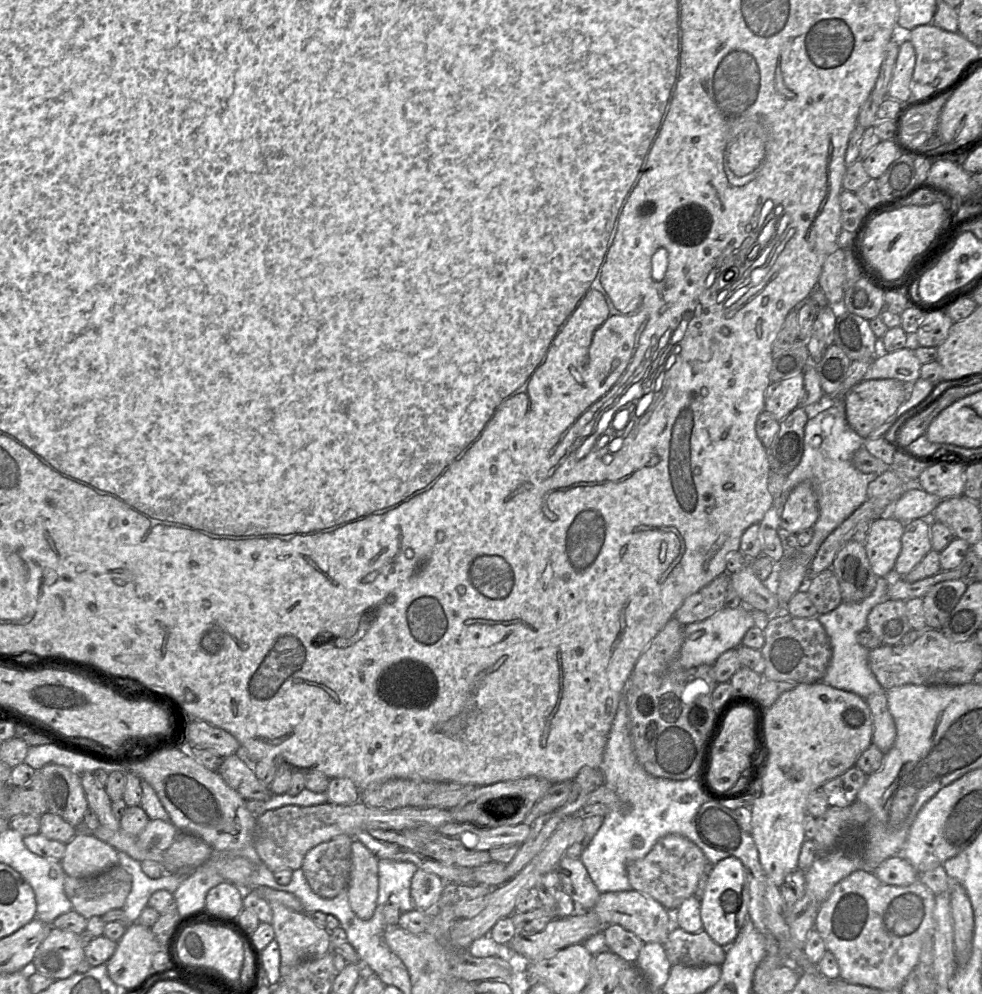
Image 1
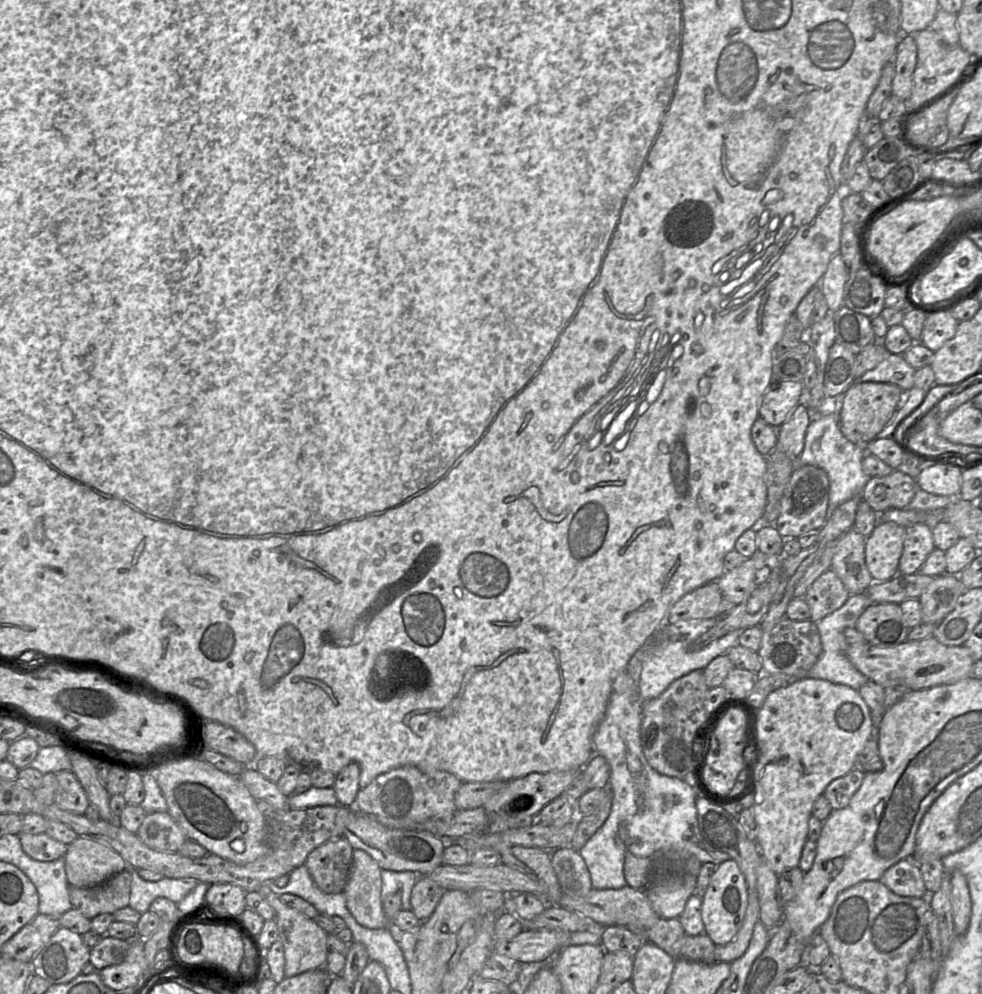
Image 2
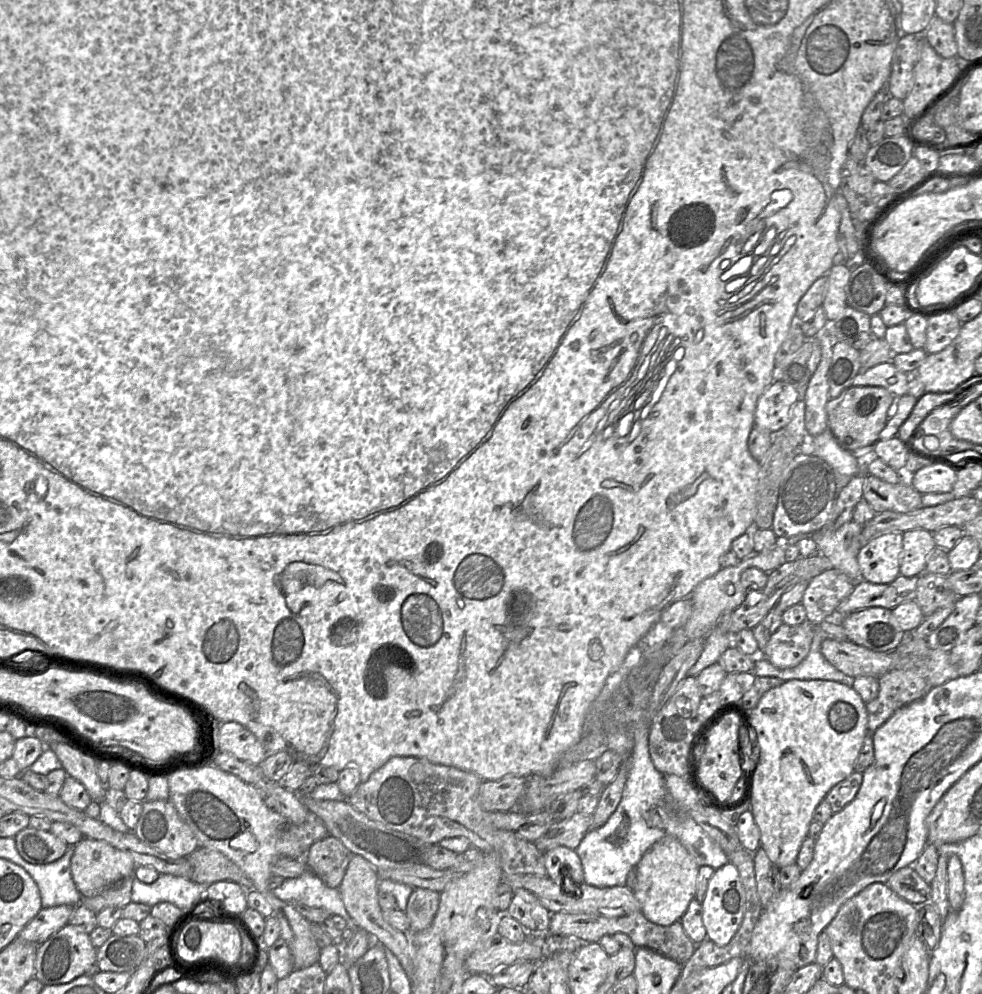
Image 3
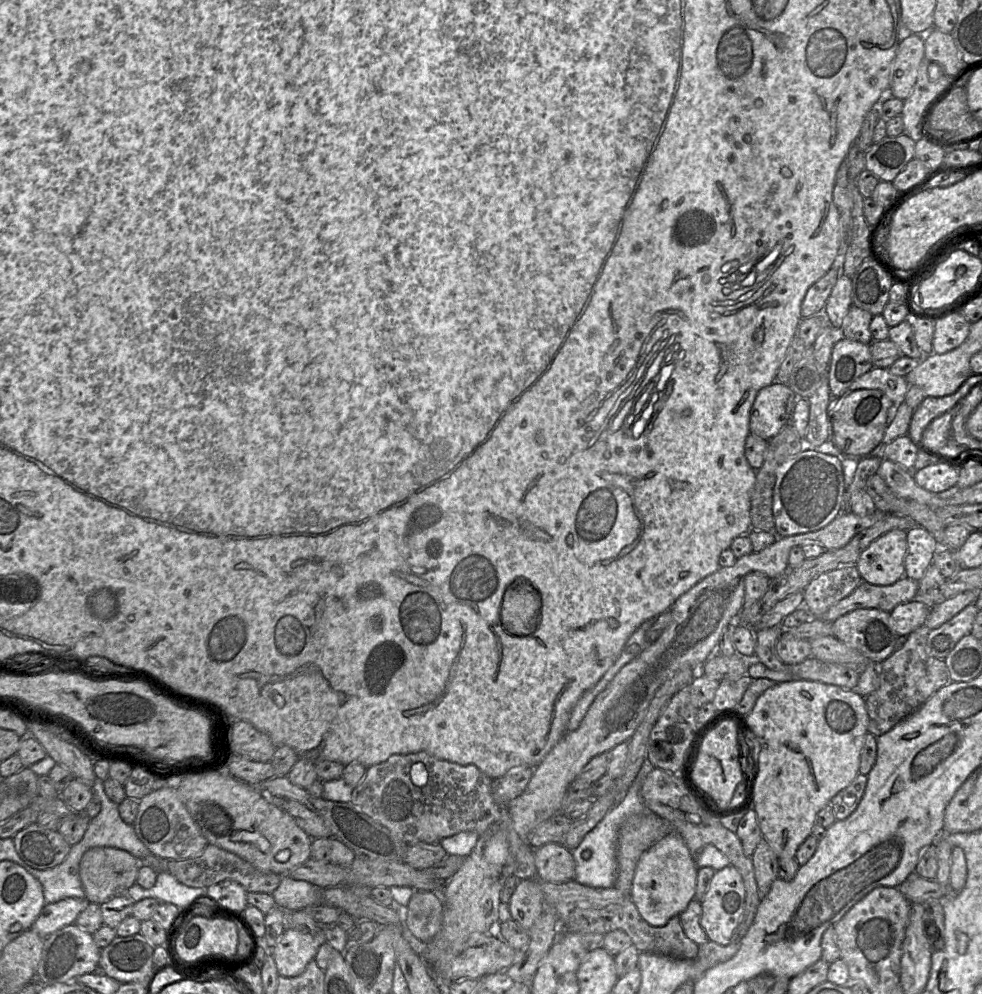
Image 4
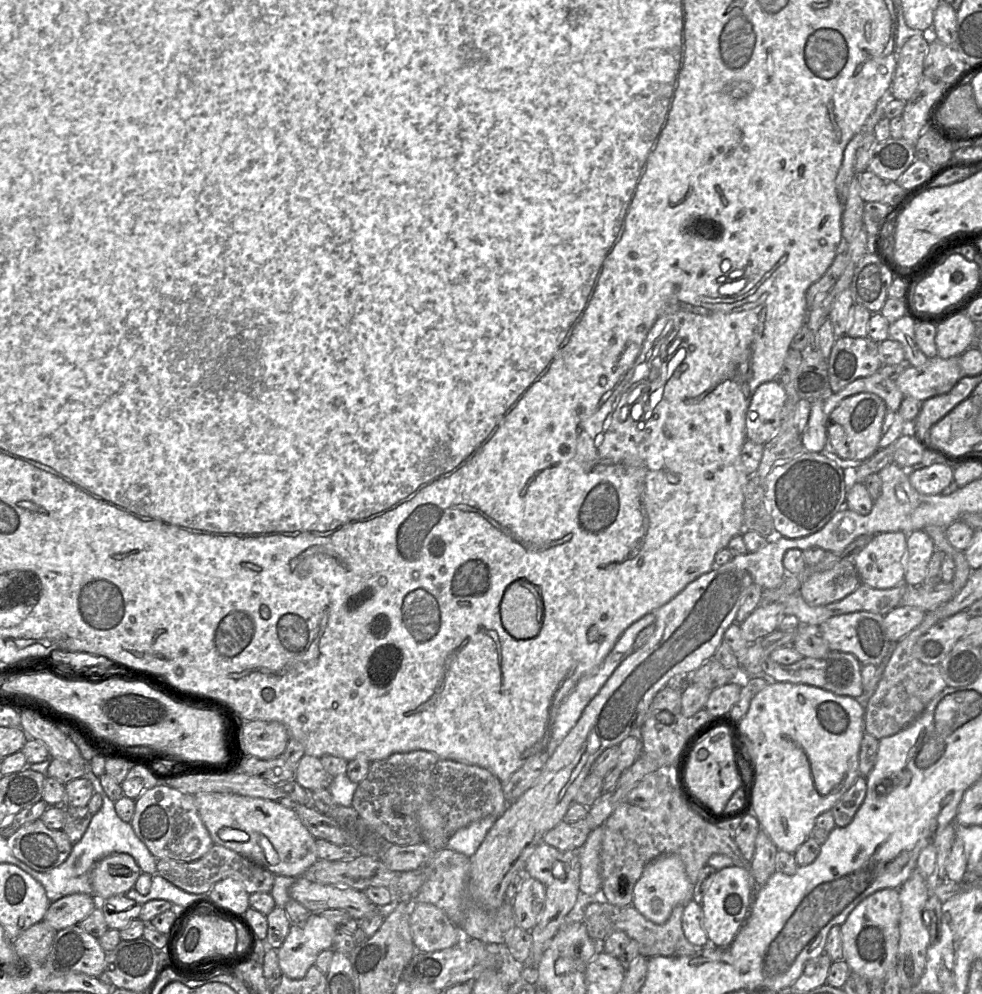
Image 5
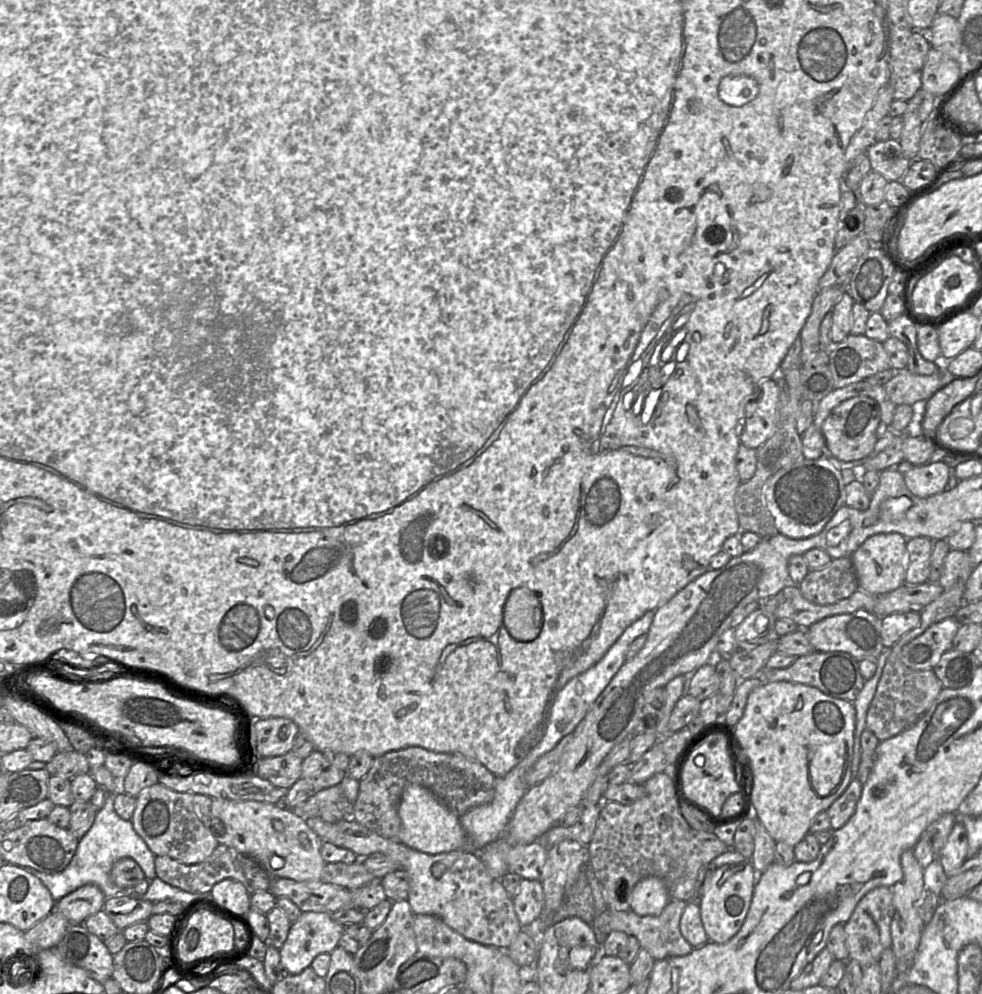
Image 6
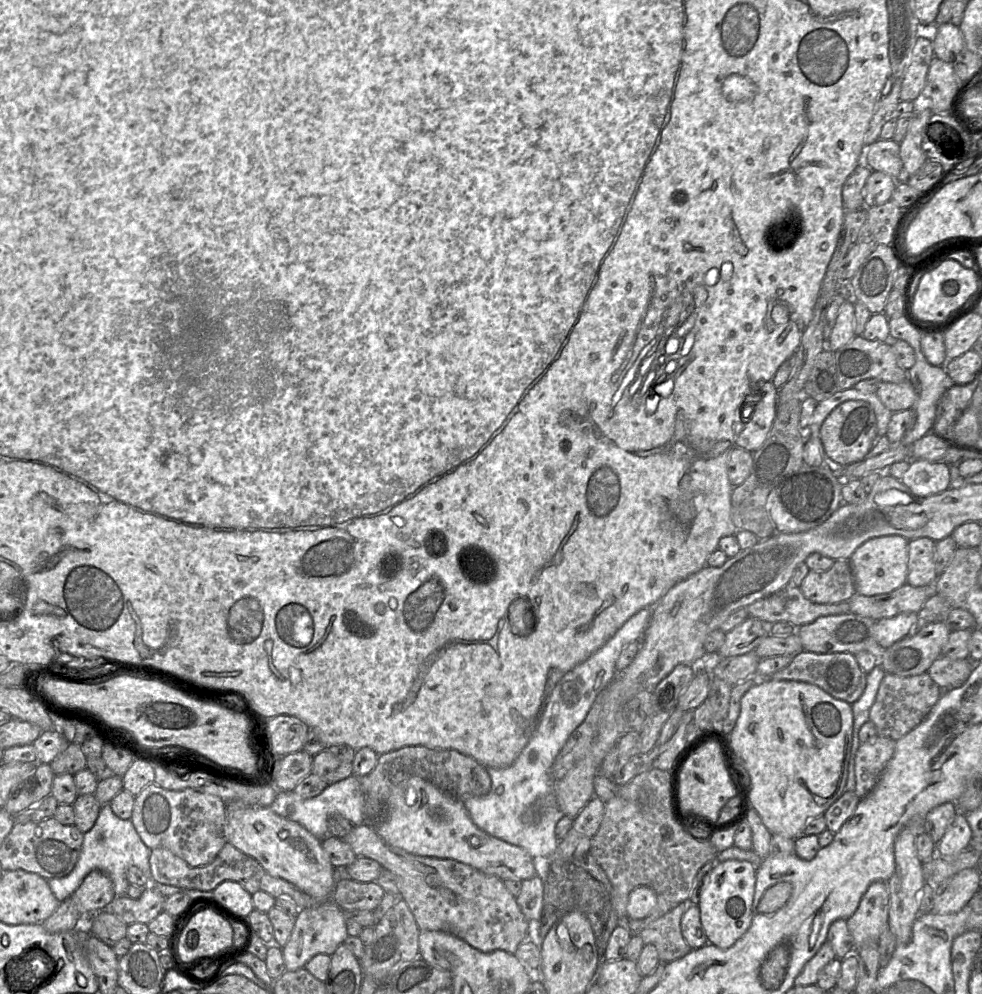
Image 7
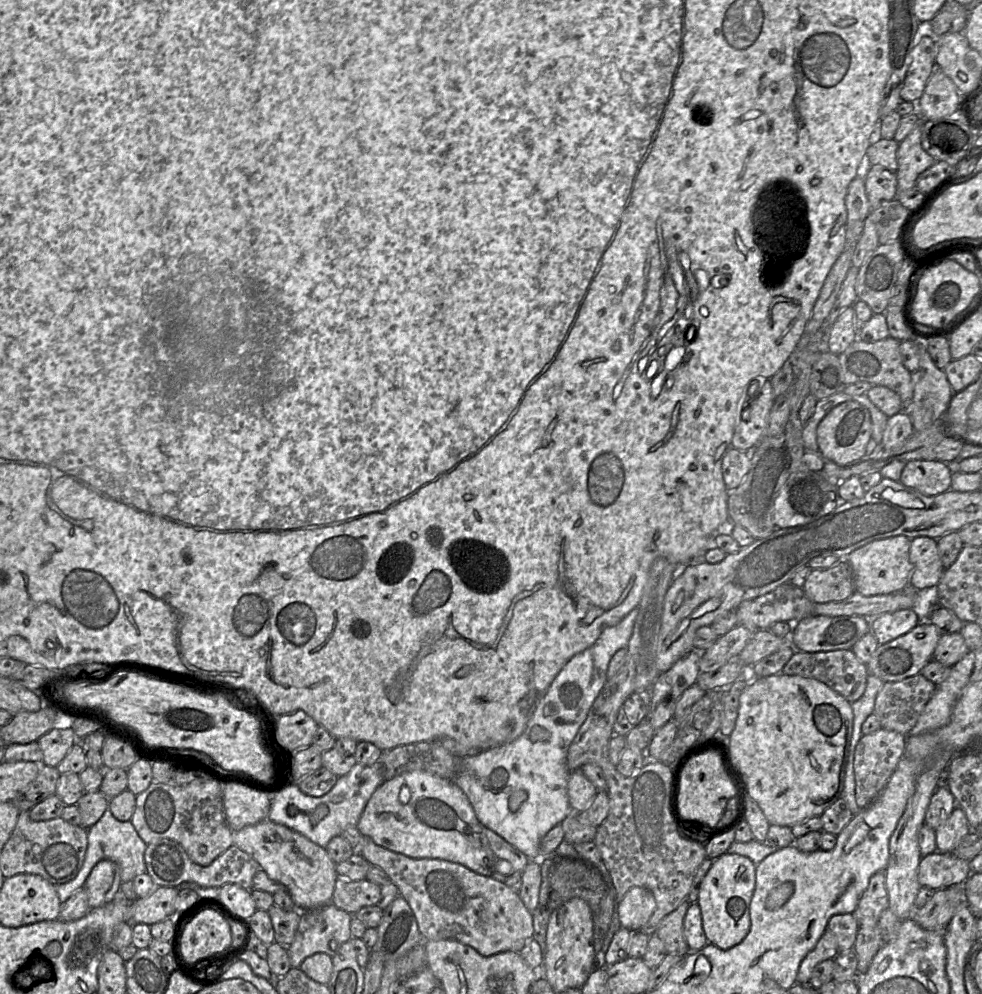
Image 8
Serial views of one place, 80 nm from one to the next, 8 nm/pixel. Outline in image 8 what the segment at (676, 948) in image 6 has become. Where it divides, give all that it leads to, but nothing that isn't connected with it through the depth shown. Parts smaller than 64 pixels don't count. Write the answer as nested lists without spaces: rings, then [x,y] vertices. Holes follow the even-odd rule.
[[[684,900],[659,923],[655,935],[661,939],[667,954],[685,956],[690,950],[683,936],[683,922],[690,903]]]

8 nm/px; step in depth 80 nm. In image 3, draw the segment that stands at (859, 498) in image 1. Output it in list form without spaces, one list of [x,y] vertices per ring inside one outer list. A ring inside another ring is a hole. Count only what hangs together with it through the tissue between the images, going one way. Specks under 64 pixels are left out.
[[[828,428],[814,437],[807,434],[799,453],[820,457],[833,468],[838,493],[853,476],[864,473],[864,458],[843,449]]]

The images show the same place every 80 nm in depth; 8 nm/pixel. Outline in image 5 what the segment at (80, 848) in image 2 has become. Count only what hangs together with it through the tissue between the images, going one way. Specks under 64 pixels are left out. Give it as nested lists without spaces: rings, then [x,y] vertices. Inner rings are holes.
[[[113,853],[97,862],[91,872],[93,894],[98,901],[115,895],[126,895],[141,873],[131,855]]]

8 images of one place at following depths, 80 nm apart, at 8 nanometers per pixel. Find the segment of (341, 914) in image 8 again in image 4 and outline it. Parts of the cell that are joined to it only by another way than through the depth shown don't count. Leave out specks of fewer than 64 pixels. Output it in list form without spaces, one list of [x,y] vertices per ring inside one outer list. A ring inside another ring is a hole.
[[[292,927],[287,928],[278,943],[268,950],[275,960],[279,975],[295,977],[304,972],[325,942],[325,933],[324,936],[312,936]]]

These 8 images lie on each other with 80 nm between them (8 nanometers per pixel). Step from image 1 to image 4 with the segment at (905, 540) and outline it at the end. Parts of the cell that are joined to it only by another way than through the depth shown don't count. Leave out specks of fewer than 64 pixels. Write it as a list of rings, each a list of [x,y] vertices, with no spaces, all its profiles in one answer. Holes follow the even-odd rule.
[[[914,526],[907,530],[907,552],[904,558],[904,576],[920,581],[932,564],[939,549],[934,537],[924,528]]]

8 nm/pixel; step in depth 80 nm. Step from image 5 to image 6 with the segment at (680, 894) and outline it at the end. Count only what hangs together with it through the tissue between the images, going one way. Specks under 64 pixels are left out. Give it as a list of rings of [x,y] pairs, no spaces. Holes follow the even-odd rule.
[[[658,877],[640,880],[632,891],[630,910],[639,916],[658,916],[670,901],[665,883]]]

